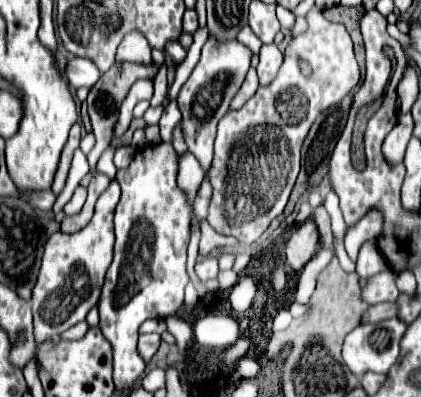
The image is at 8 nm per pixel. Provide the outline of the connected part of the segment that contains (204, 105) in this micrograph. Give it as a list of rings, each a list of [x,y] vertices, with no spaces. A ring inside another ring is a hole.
[[[209,36],[201,50],[201,60],[197,62],[189,80],[183,84],[177,96],[177,104],[183,114],[181,130],[185,136],[187,150],[199,160],[199,164],[205,170],[211,166],[213,160],[213,140],[215,140],[217,122],[227,114],[231,98],[237,94],[241,82],[245,80],[249,62],[251,62],[251,50],[239,44],[237,40],[227,40],[227,44],[219,44],[215,36]]]

